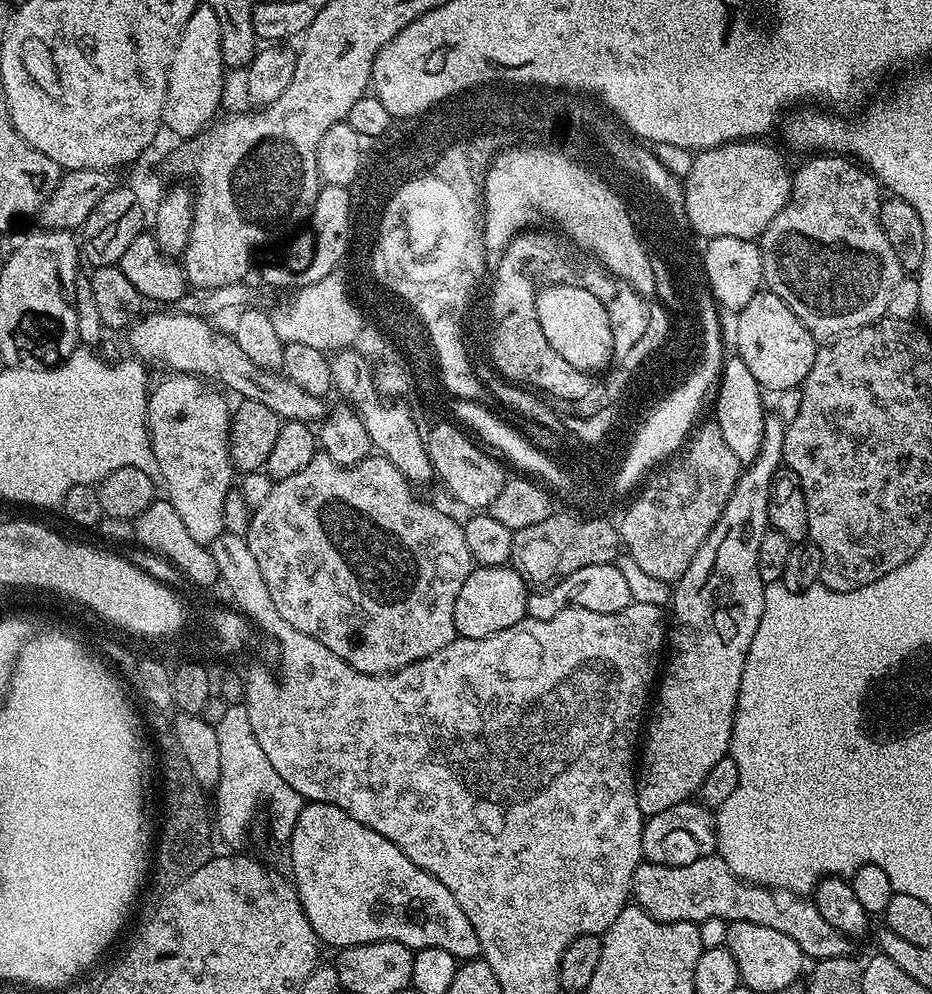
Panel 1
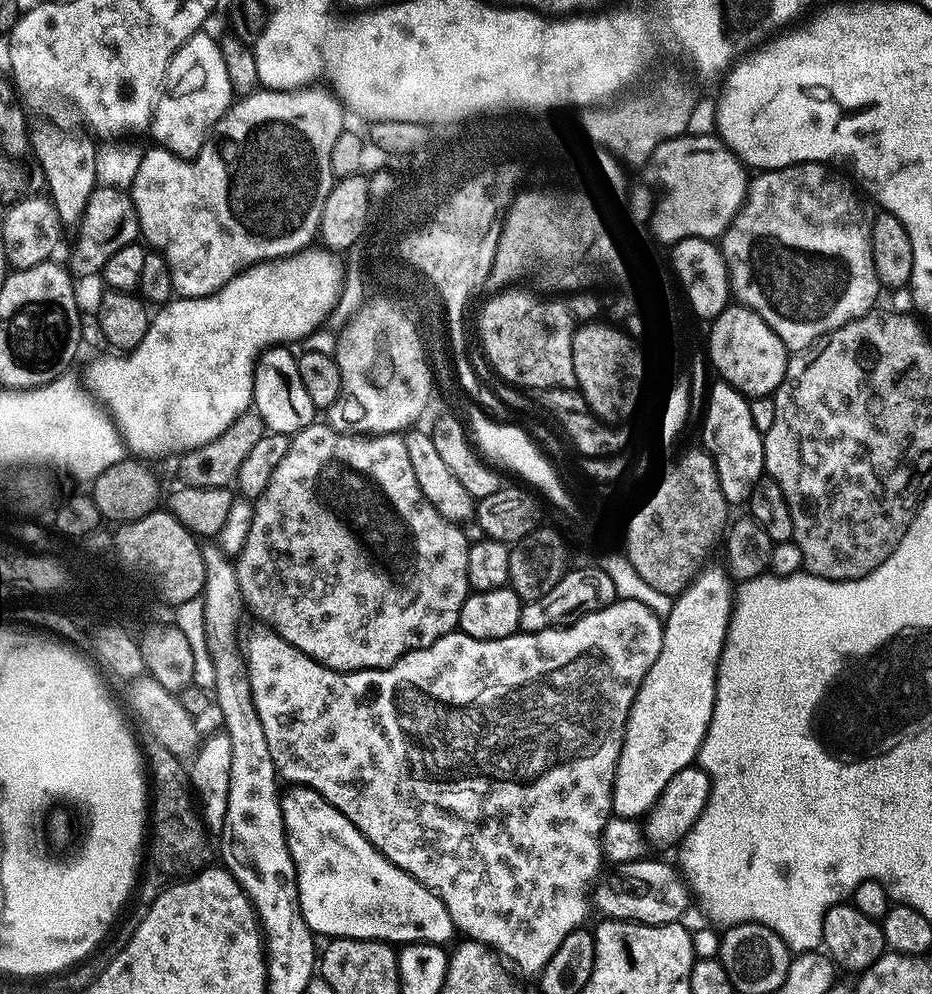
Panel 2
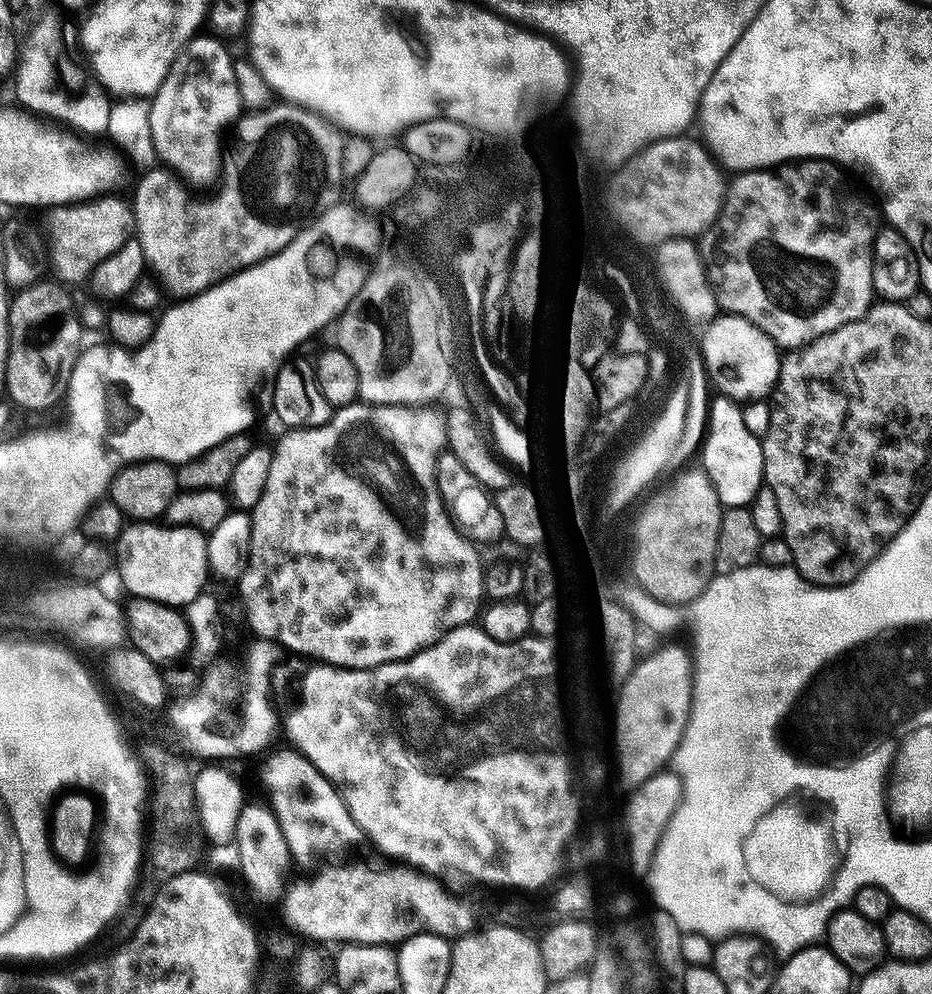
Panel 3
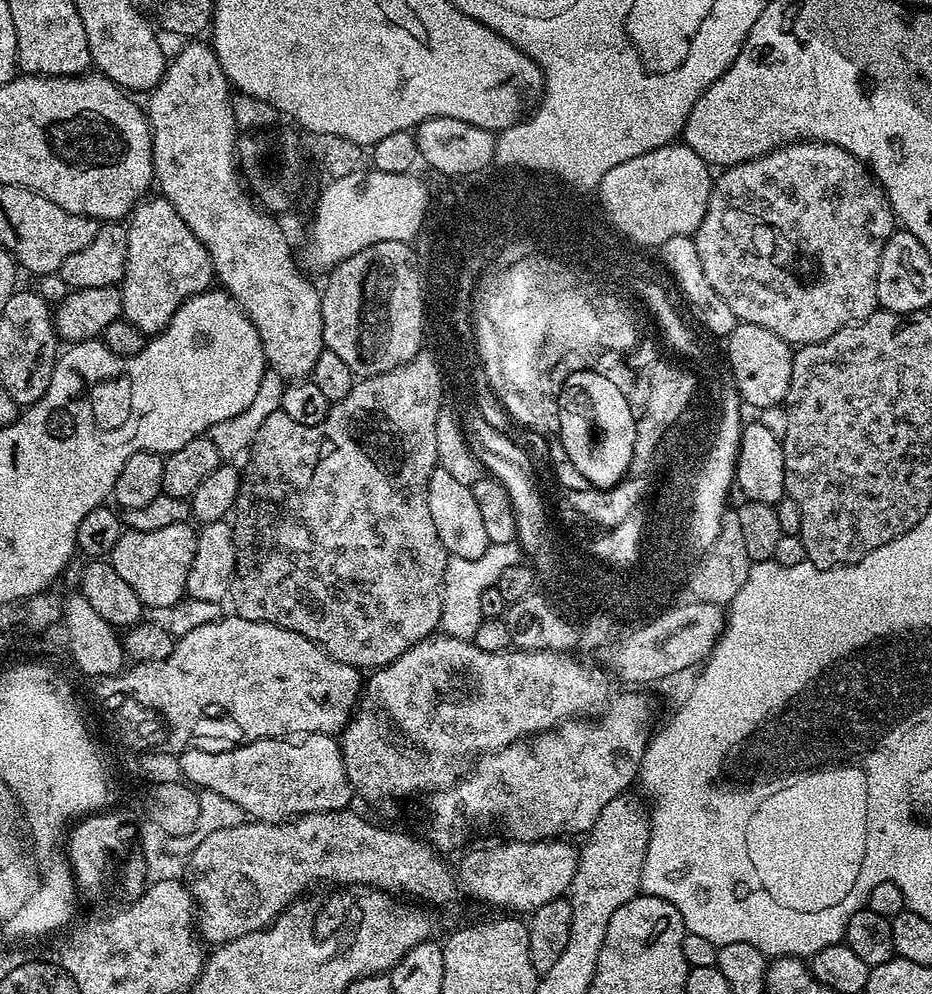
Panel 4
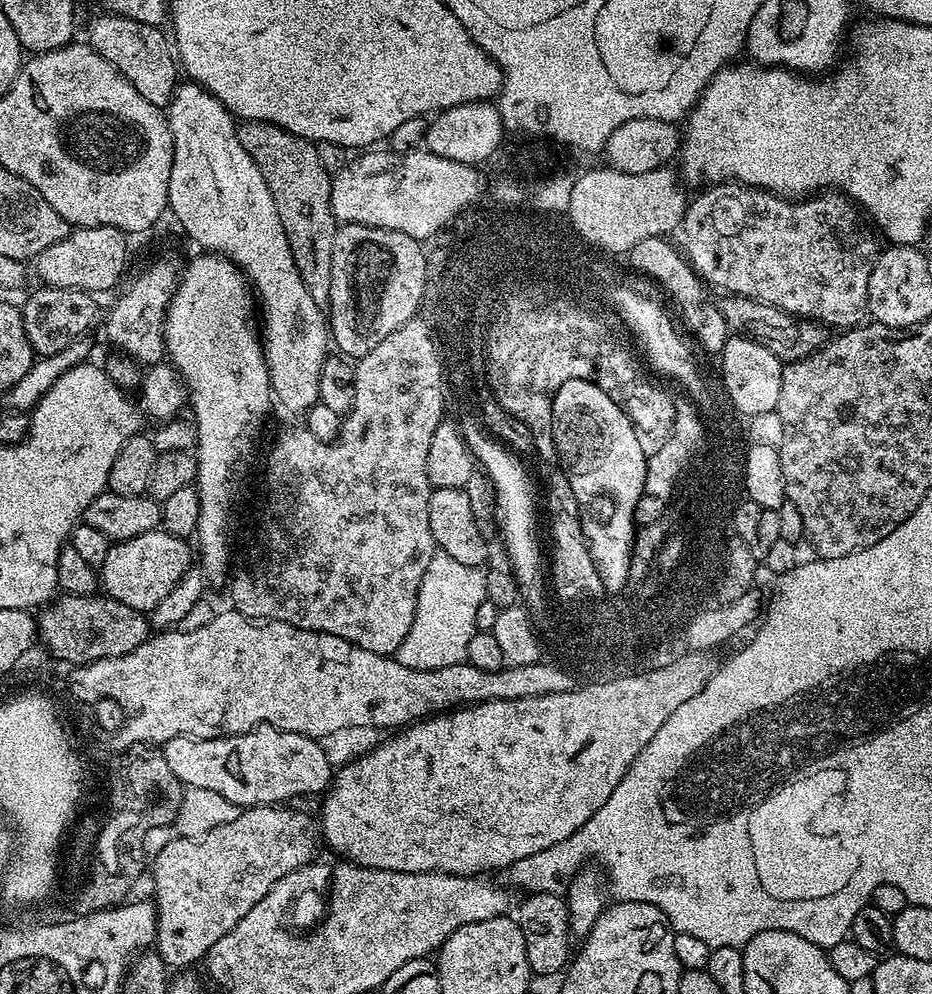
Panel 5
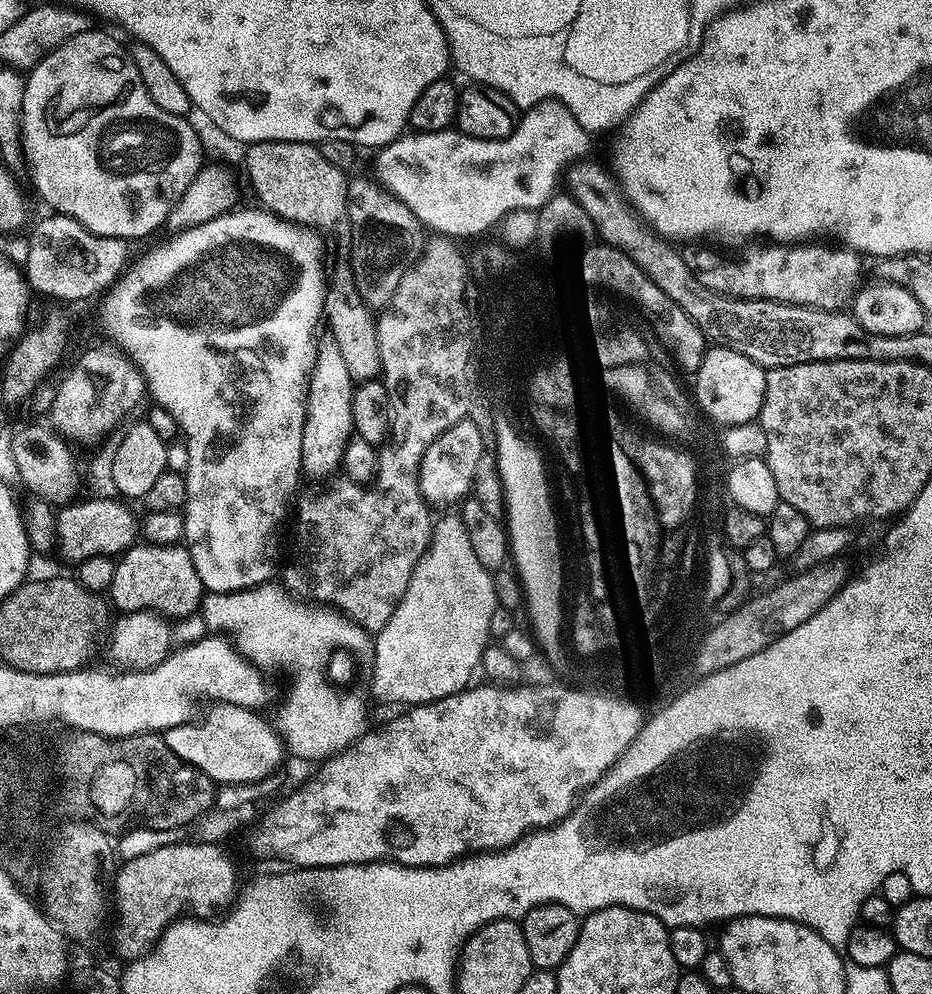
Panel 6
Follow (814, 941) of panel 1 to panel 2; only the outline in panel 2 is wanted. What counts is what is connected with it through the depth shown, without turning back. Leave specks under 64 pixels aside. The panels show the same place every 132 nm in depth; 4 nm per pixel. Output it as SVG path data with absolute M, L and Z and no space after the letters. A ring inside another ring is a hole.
M648 859L626 861L615 869L616 873L613 876L605 875L599 881L594 890L594 908L595 911L597 908L601 912L601 917L610 920L629 920L631 924L674 924L685 919L683 916L688 912L688 900L690 901L688 881L675 867L672 869L660 860Z

